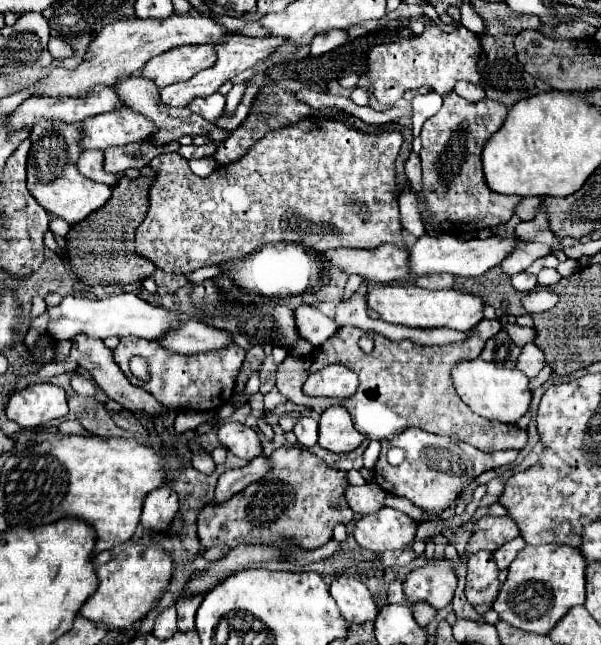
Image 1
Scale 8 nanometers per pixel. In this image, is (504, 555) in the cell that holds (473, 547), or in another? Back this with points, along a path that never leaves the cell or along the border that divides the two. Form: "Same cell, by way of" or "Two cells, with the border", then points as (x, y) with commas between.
Two cells, with the border (493, 552), (497, 551), (507, 541), (520, 536)

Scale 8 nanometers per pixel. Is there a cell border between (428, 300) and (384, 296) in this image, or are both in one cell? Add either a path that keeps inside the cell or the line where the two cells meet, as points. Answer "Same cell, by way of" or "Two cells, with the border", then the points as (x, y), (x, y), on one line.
Same cell, by way of (406, 300)

